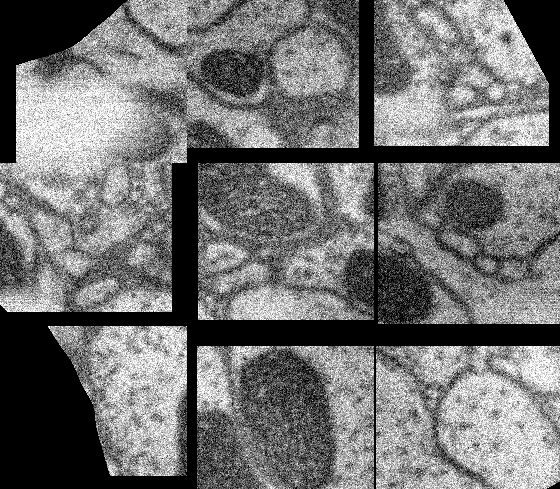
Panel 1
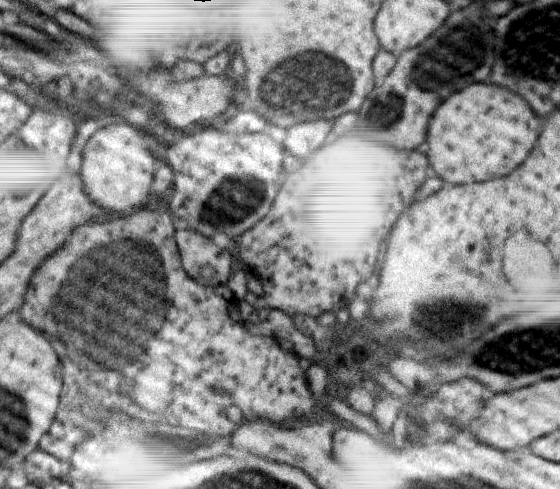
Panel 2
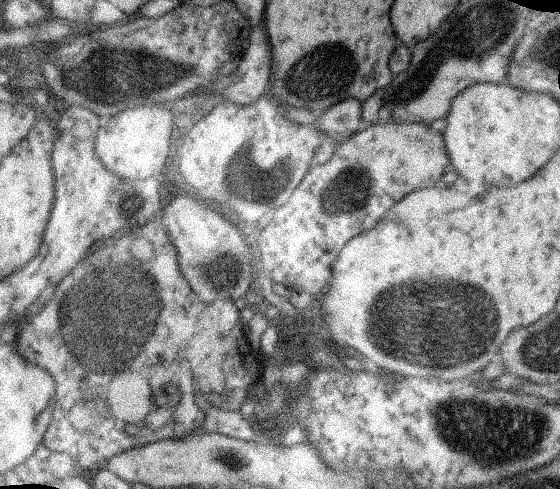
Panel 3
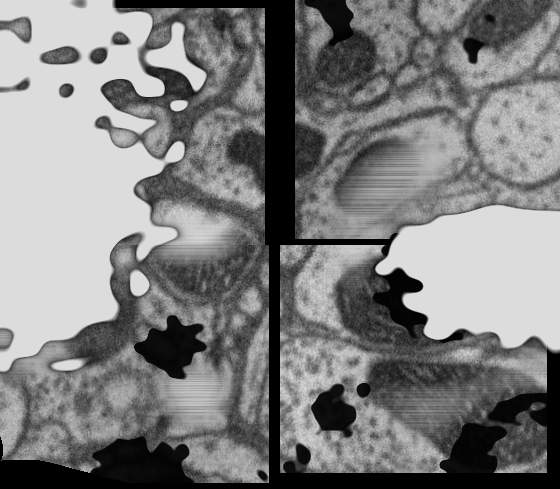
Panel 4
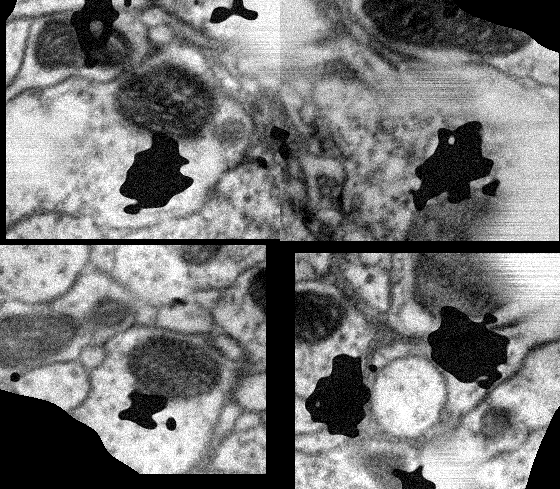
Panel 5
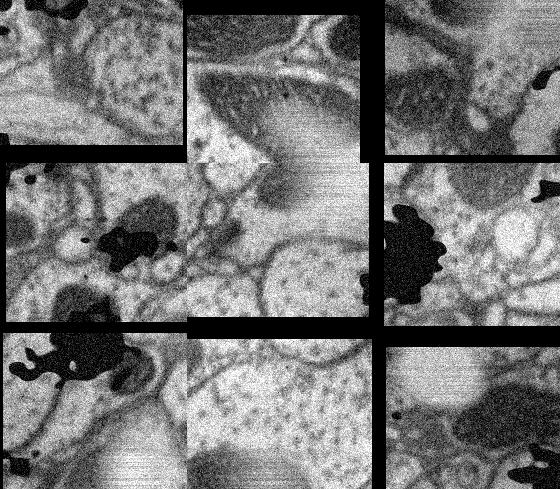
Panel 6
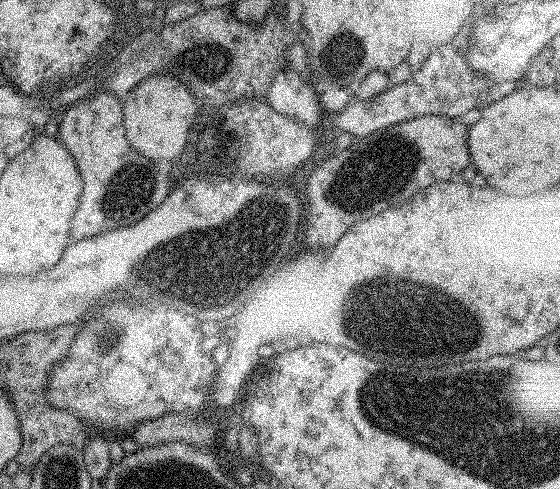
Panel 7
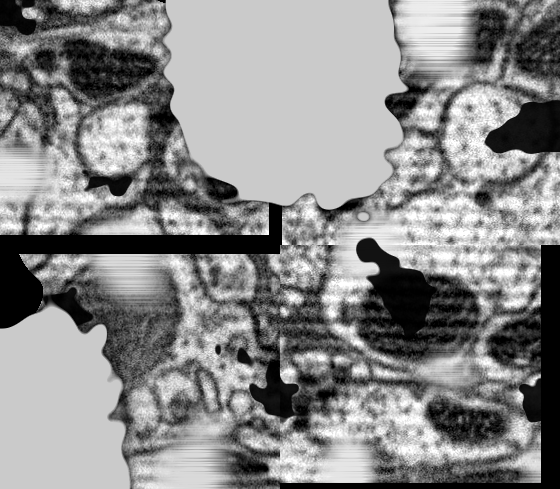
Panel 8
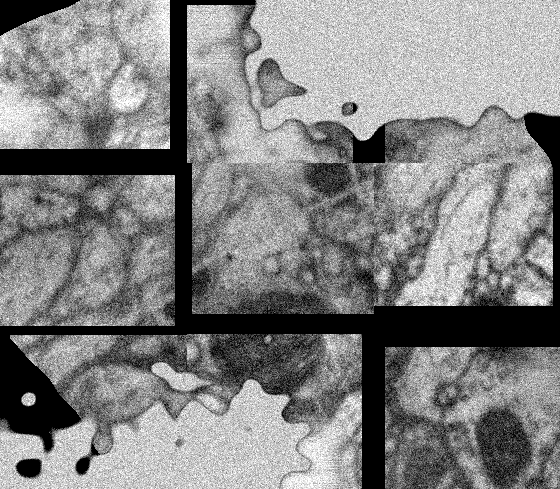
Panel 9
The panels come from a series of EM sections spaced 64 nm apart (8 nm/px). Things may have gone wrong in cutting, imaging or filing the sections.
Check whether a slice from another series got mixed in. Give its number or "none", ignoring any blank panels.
9

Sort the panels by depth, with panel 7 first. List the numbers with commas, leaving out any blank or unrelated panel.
7, 1, 4, 6, 3, 8, 5, 2

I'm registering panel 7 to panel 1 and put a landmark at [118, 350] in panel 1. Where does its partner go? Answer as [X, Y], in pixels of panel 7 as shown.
[303, 452]

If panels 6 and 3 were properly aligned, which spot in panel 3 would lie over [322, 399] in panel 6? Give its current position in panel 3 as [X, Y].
[510, 224]

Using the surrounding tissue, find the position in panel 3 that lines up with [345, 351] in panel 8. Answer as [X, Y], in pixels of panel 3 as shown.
[364, 357]

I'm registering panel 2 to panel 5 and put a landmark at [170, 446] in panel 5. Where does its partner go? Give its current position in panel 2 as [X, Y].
[284, 7]

